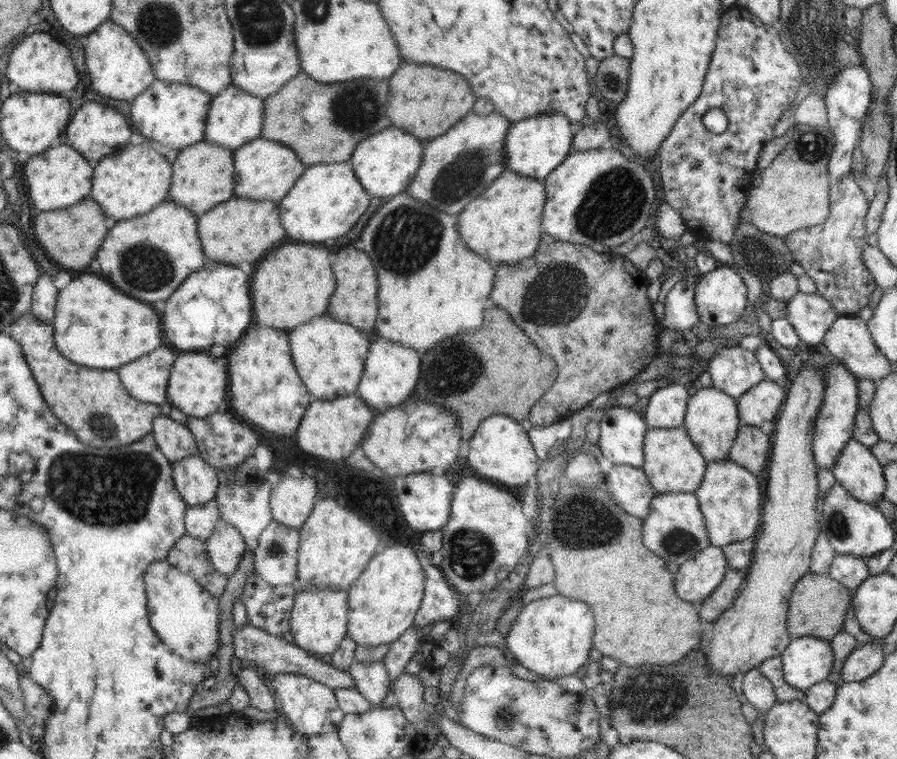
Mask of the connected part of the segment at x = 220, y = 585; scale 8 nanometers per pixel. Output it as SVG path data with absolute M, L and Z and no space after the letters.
M188 534L181 536L169 550L167 562L190 575L210 596L219 599L228 584L229 577L220 574L210 562L206 541Z

